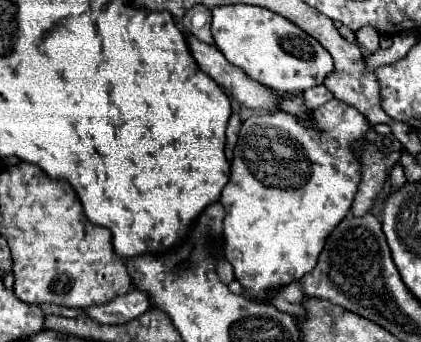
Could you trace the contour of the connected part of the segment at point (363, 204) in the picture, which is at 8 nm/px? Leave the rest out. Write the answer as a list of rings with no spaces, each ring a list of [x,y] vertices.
[[[366,143],[364,147],[364,155],[360,157],[362,161],[362,181],[356,193],[356,199],[352,203],[352,213],[354,215],[364,215],[366,211],[372,209],[374,197],[380,193],[384,179],[386,179],[386,171],[400,159],[400,151],[390,153],[388,157],[380,155],[378,147],[374,147],[372,143]]]

